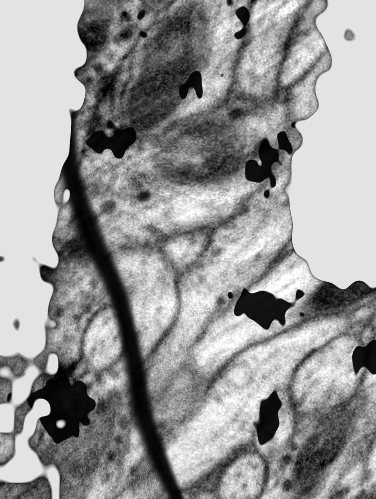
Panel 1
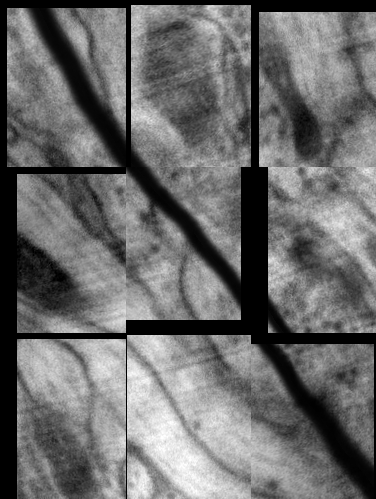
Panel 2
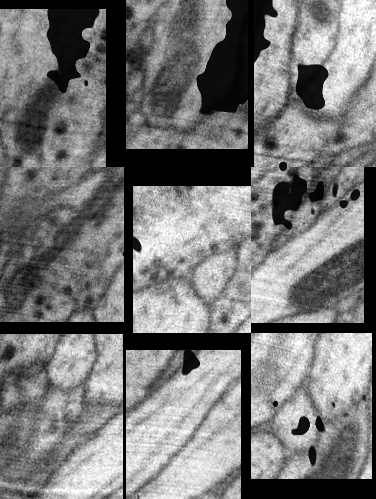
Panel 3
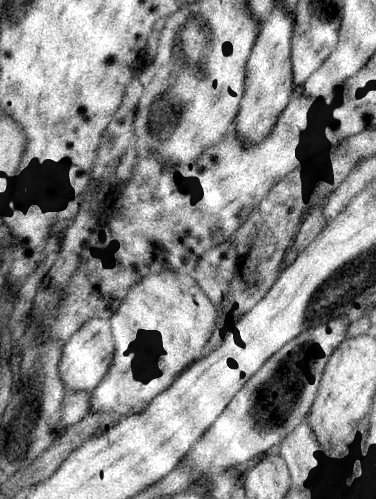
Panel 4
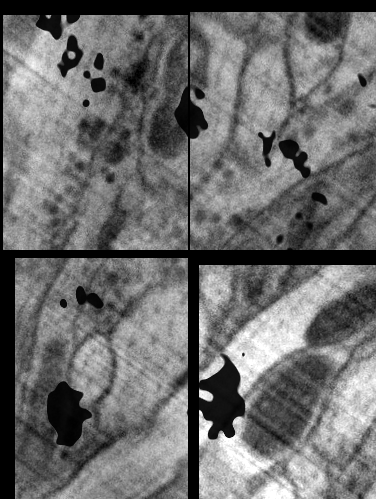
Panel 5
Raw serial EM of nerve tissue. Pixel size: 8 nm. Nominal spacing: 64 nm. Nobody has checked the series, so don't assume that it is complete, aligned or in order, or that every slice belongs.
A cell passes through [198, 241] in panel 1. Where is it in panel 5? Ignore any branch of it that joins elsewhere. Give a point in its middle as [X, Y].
[216, 290]

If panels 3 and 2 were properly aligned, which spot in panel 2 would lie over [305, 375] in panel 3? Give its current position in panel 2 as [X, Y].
[97, 395]

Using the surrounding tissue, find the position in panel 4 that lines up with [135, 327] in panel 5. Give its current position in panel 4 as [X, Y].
[137, 316]

